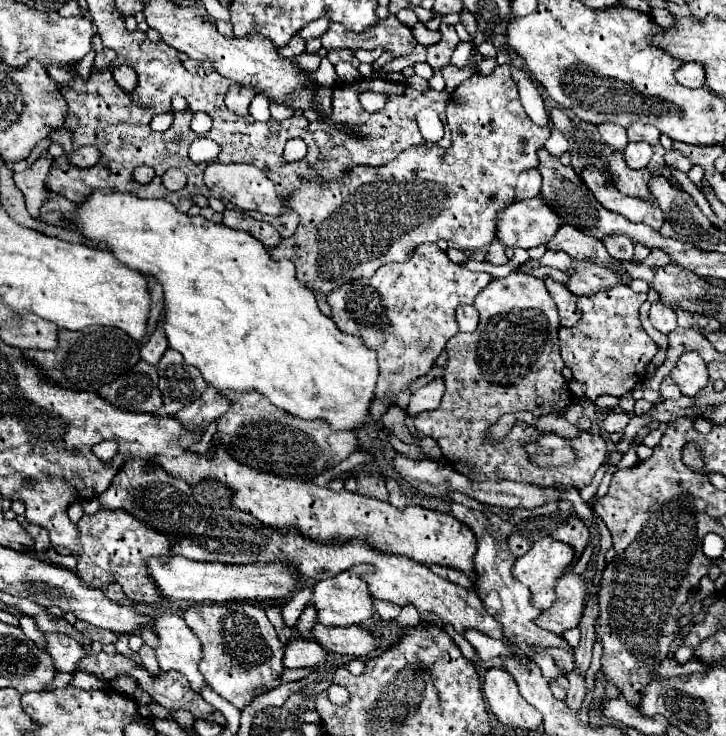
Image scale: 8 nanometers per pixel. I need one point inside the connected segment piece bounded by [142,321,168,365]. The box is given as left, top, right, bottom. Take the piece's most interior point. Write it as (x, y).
(151, 352)

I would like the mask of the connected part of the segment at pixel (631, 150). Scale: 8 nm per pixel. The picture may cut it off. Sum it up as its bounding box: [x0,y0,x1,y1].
[624,143,652,169]

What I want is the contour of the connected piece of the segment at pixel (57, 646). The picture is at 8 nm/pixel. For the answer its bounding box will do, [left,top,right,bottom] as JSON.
[44,633,86,673]

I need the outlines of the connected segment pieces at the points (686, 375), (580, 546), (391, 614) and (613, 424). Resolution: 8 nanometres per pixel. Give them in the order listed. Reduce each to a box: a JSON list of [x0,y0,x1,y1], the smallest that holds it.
[[670,351,708,397],[552,517,590,555],[376,599,402,621],[604,413,628,433]]

